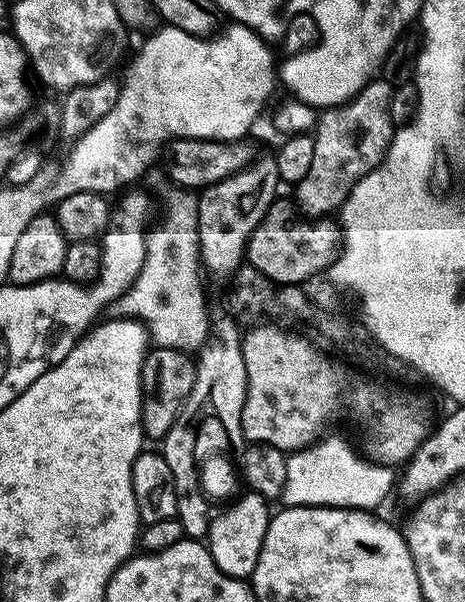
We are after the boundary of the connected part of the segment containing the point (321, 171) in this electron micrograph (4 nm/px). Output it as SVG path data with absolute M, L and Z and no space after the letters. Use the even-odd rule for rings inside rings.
M373 79L362 87L349 101L332 108L325 108L316 118L314 128L314 159L310 162L310 171L306 171L306 179L295 182L297 206L305 209L309 218L321 218L332 215L348 200L350 191L374 167L380 165L380 160L388 153L394 132L392 120L392 91L394 86L383 79Z

